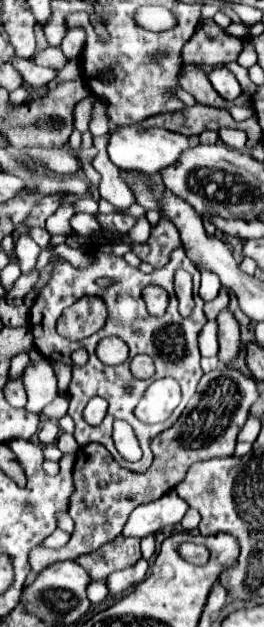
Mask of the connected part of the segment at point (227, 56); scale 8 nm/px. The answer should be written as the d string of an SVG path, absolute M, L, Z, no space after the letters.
M202 21L200 29L194 37L182 47L184 63L192 65L224 65L228 61L236 61L242 51L242 39L228 37L222 27L214 21Z

